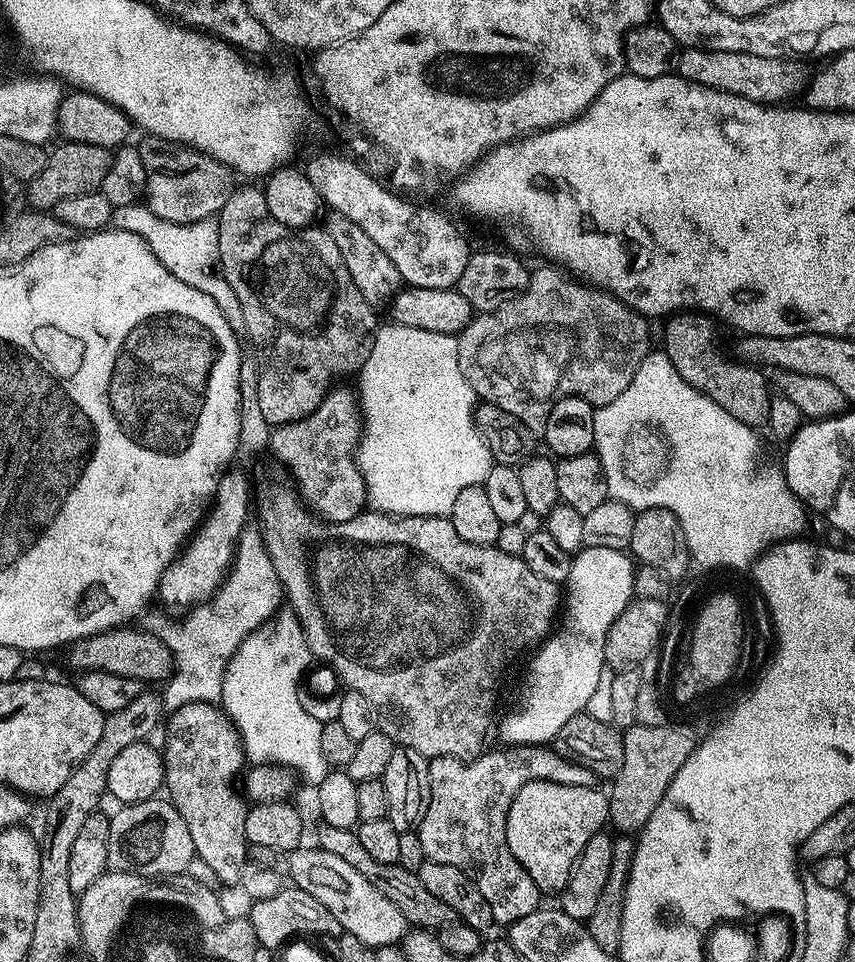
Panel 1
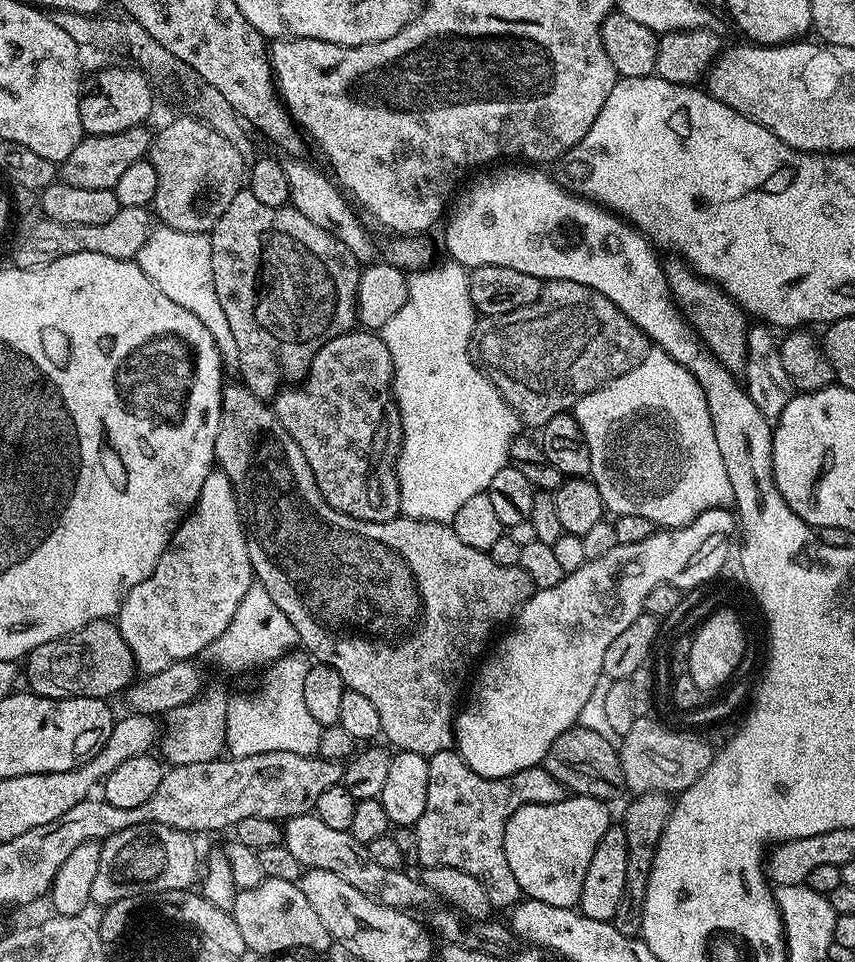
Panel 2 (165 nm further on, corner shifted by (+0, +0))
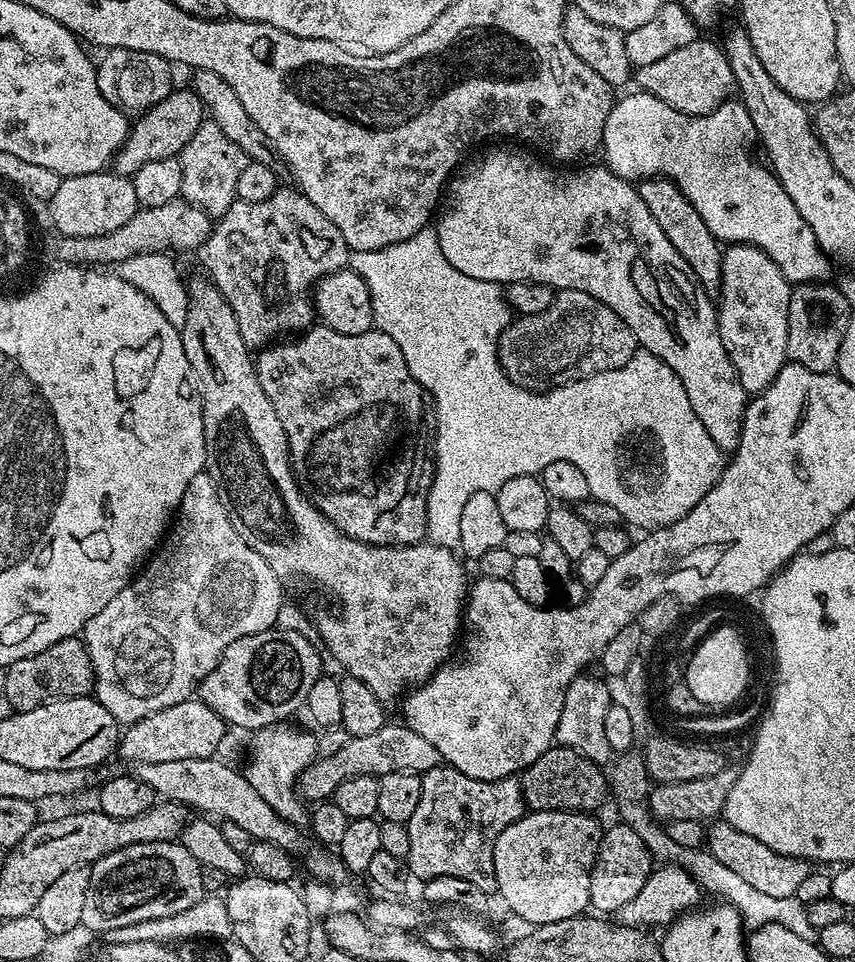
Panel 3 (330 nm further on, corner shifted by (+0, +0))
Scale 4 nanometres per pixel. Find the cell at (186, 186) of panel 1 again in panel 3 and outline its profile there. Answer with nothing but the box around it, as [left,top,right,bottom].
[178,118,248,218]

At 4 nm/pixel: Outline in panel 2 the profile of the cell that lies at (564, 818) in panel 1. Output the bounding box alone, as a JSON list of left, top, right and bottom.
[504,794,614,908]

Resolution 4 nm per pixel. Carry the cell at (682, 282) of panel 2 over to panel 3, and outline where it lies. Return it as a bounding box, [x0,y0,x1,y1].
[638,176,722,294]

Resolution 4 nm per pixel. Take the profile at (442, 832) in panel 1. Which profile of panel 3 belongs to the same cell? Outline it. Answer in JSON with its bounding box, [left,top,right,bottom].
[407,766,525,894]

